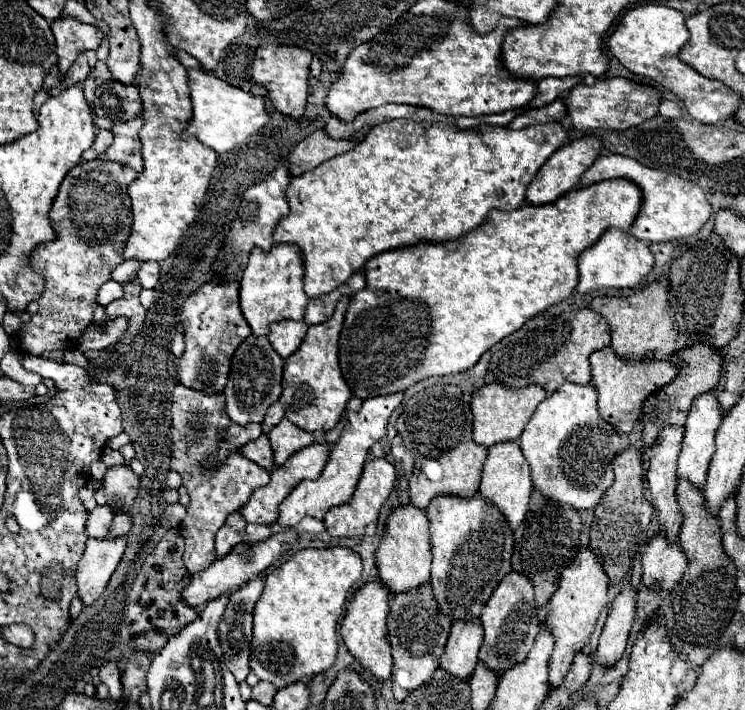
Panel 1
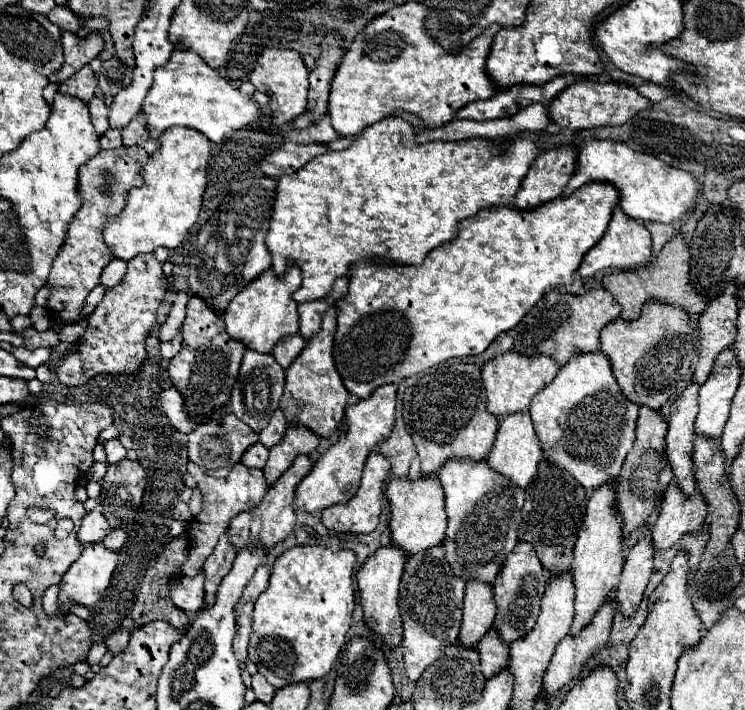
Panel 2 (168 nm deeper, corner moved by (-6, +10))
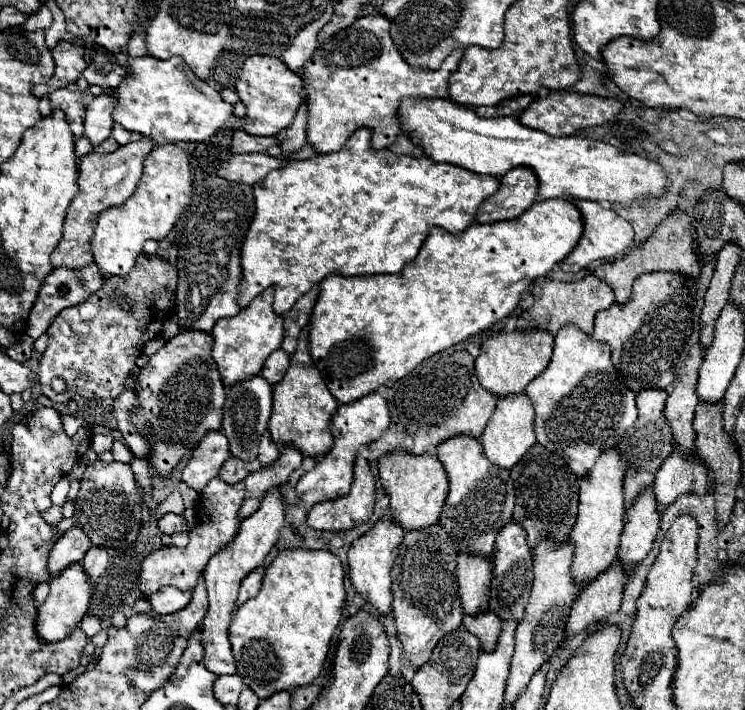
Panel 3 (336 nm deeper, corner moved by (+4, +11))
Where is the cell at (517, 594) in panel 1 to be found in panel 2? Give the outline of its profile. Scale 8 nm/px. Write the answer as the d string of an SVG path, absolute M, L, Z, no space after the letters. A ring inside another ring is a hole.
M517 543L517 547L505 559L505 565L499 571L499 577L493 583L493 595L497 603L497 617L495 617L493 627L505 643L513 643L525 637L533 629L539 615L543 593L545 593L545 571L533 547L527 543Z

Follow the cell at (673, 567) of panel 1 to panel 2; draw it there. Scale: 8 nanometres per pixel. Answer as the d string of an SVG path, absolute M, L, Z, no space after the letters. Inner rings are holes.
M671 483L665 491L659 519L651 529L653 547L669 549L677 545L685 535L695 535L703 527L707 517L707 503L701 493L685 497L681 489Z

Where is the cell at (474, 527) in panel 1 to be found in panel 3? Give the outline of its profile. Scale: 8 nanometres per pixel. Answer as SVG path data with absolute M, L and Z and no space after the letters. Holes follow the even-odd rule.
M451 436L435 452L449 476L449 496L441 512L441 526L455 540L457 550L491 556L499 530L513 514L515 496L509 470L493 466L483 454L481 442L473 440L473 436Z

